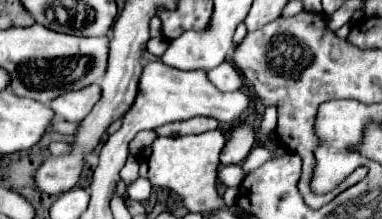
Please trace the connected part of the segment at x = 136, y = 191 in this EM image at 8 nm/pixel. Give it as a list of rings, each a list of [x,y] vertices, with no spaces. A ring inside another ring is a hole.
[[[138,178],[138,180],[128,188],[128,194],[130,194],[130,200],[144,202],[144,200],[150,198],[150,194],[152,194],[152,186],[148,184],[148,180]]]

